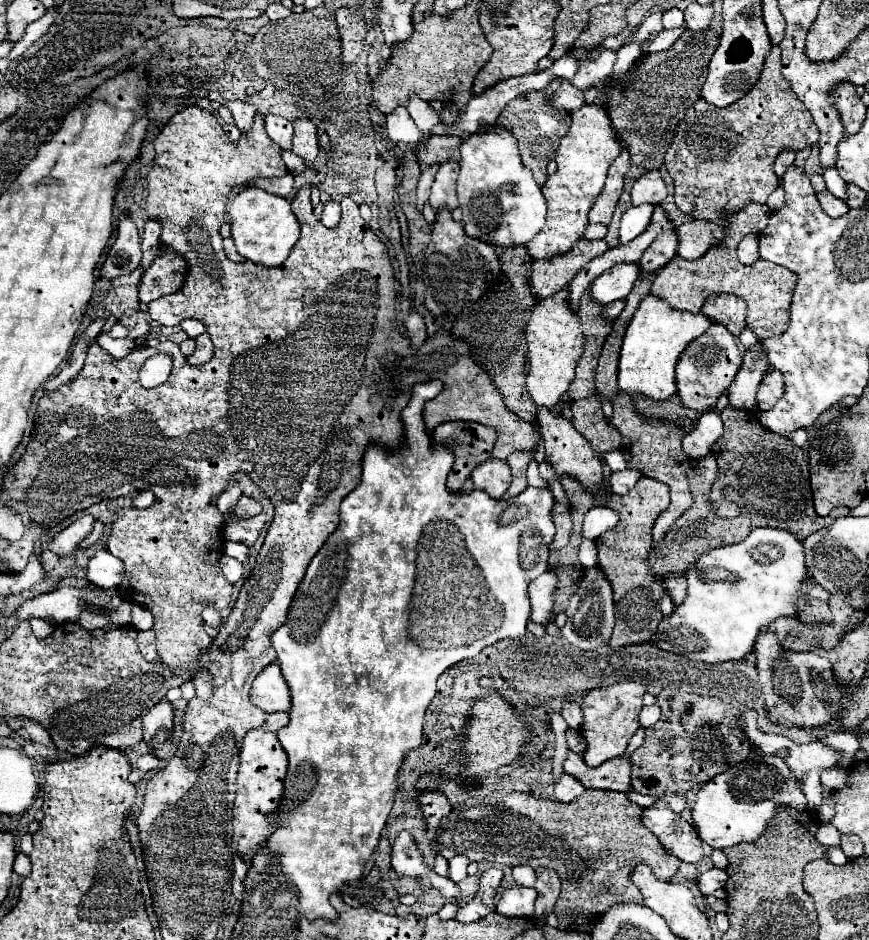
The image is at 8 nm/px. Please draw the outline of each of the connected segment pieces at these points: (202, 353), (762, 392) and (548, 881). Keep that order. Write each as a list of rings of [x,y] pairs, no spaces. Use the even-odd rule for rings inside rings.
[[[206,332],[200,334],[194,340],[196,340],[196,352],[192,356],[188,356],[188,364],[198,366],[198,364],[204,364],[204,362],[208,362],[212,358],[212,340],[210,340],[210,336]]]
[[[770,370],[768,376],[764,376],[758,394],[756,394],[756,402],[760,410],[770,410],[774,408],[774,404],[782,398],[784,392],[784,376],[778,370]]]
[[[538,868],[536,876],[538,876],[538,880],[536,880],[534,888],[538,890],[538,898],[536,898],[534,916],[542,916],[542,914],[548,914],[554,910],[554,904],[560,894],[560,878],[550,868]]]

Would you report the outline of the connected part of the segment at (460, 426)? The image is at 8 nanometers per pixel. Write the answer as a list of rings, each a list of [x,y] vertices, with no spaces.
[[[444,422],[432,432],[432,444],[444,446],[454,454],[454,466],[448,474],[448,490],[460,492],[470,472],[492,456],[496,430],[478,422]]]

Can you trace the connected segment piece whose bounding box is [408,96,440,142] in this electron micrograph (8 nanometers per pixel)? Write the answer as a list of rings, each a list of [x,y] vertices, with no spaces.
[[[412,96],[410,98],[408,112],[410,112],[412,120],[418,124],[420,132],[422,132],[422,140],[420,142],[426,142],[426,138],[432,136],[432,128],[440,122],[438,120],[438,114],[434,114],[434,110],[430,108],[430,104],[424,102],[424,100],[420,100],[418,96]]]

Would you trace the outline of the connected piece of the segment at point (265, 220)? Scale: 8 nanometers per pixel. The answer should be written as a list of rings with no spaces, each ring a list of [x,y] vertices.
[[[244,188],[230,206],[230,226],[232,226],[232,238],[236,244],[236,250],[250,262],[274,268],[280,266],[292,246],[296,244],[296,232],[300,230],[296,216],[290,210],[290,202],[286,198],[268,194],[260,188]]]

